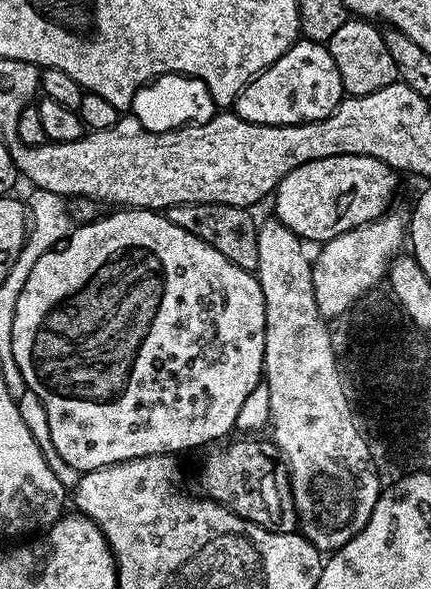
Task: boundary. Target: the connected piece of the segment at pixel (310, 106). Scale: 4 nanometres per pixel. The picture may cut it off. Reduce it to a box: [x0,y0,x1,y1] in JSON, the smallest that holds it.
[234,40,345,126]

